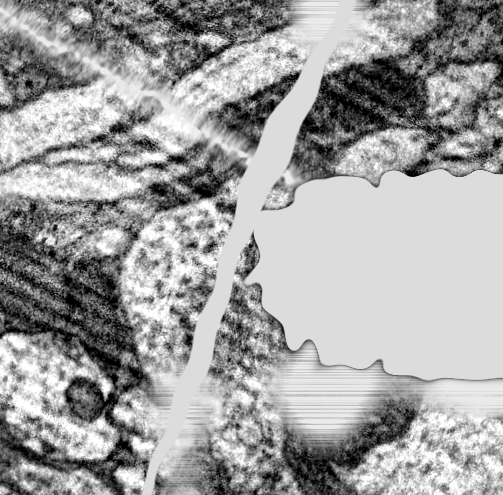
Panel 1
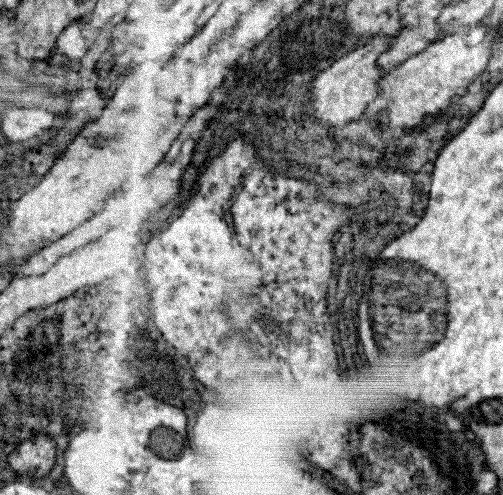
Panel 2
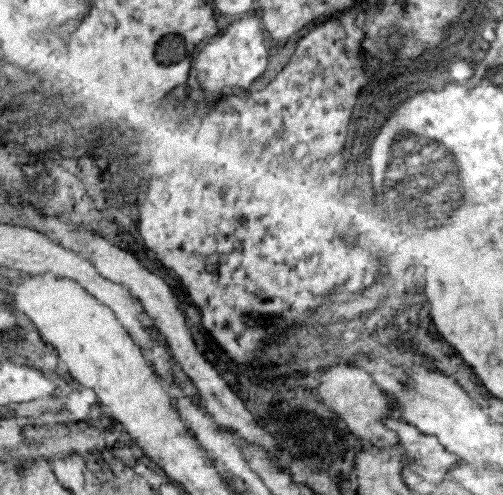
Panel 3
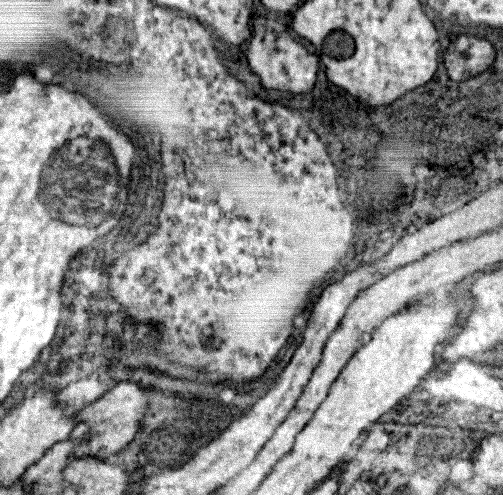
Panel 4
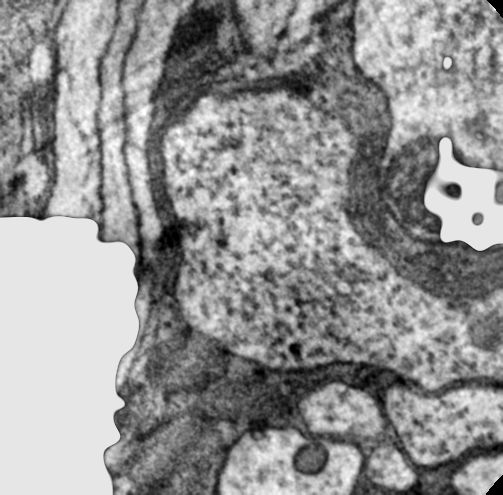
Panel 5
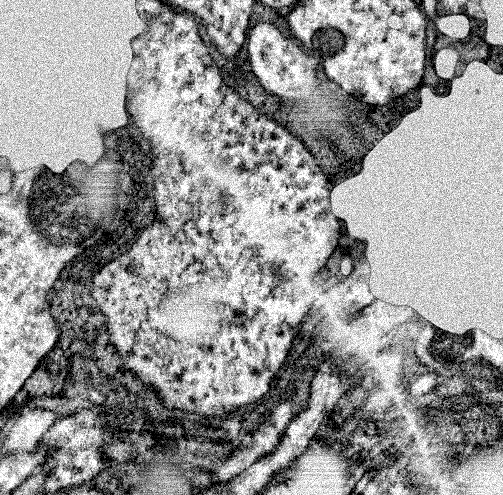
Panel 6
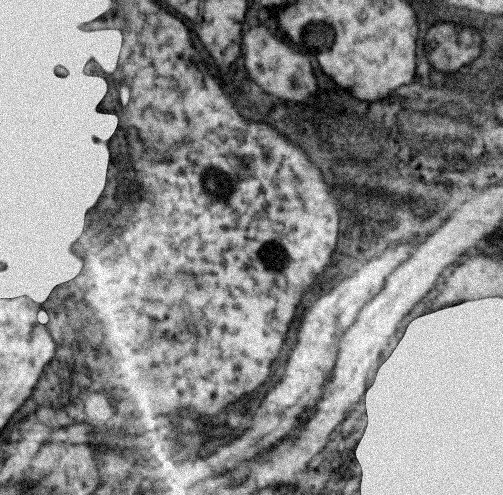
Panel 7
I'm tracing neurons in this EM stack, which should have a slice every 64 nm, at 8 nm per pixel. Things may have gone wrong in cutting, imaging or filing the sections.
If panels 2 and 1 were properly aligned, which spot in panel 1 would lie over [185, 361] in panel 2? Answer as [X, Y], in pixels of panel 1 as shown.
[133, 330]

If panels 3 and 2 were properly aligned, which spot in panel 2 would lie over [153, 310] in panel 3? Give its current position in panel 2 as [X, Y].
[160, 171]

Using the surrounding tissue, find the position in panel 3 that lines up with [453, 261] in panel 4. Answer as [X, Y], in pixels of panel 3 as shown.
[40, 256]

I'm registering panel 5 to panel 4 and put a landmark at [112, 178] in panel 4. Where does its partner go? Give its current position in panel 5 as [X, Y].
[404, 215]

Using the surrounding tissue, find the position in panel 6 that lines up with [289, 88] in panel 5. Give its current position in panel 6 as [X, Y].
[127, 355]

